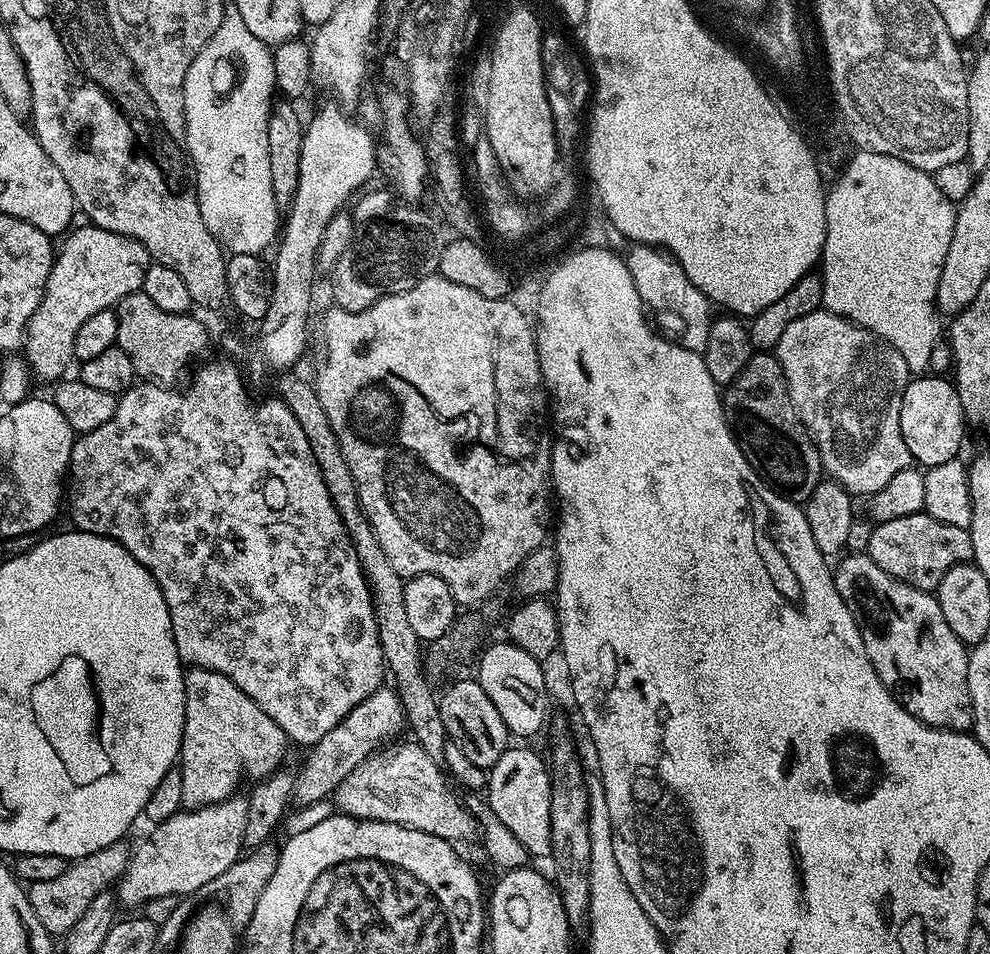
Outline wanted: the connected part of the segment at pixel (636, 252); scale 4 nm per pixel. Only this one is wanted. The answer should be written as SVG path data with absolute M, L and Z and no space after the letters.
M633 243L627 249L626 263L645 309L652 311L653 308L656 312L669 312L677 316L684 323L684 347L703 354L710 342L710 326L714 319L712 301L702 294L702 290L698 290L698 286L694 286L694 282L690 282L682 266L667 251L651 244Z

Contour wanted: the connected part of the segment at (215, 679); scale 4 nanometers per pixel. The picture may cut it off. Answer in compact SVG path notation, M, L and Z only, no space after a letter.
M189 667L184 674L184 737L180 747L178 767L182 774L182 805L185 809L205 808L217 804L233 795L240 784L240 772L252 776L253 781L262 780L270 773L277 771L284 760L284 751L290 748L286 733L270 718L270 714L262 714L254 702L226 674L218 674L214 670Z

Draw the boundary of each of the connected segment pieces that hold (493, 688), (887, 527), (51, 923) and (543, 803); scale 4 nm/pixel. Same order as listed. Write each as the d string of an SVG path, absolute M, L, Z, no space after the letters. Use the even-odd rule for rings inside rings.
M511 642L492 644L480 656L478 679L482 690L494 702L502 722L506 722L509 733L516 736L532 736L544 724L548 716L548 684L544 681L544 667L526 650Z
M925 511L915 512L906 518L890 518L890 522L876 524L870 534L866 554L894 580L923 592L935 593L942 578L946 578L946 570L972 560L972 533L967 528L938 522L938 518Z
M127 843L111 844L89 856L82 856L73 861L57 878L45 882L36 882L27 889L31 905L49 933L64 936L82 916L86 906L98 898L98 894L109 891L123 876L128 868L130 848Z
M509 746L494 762L488 772L486 799L494 810L498 822L526 846L529 857L551 857L550 842L550 798L552 797L552 773L549 765L532 748Z

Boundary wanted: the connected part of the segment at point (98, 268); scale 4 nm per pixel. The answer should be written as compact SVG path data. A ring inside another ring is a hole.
M95 226L87 227L77 227L63 237L64 245L61 248L59 245L55 253L42 302L28 323L22 352L31 368L31 375L37 381L56 382L67 373L64 371L68 363L73 363L74 338L82 322L98 314L98 310L115 309L122 298L144 287L150 263L148 251L129 236Z

